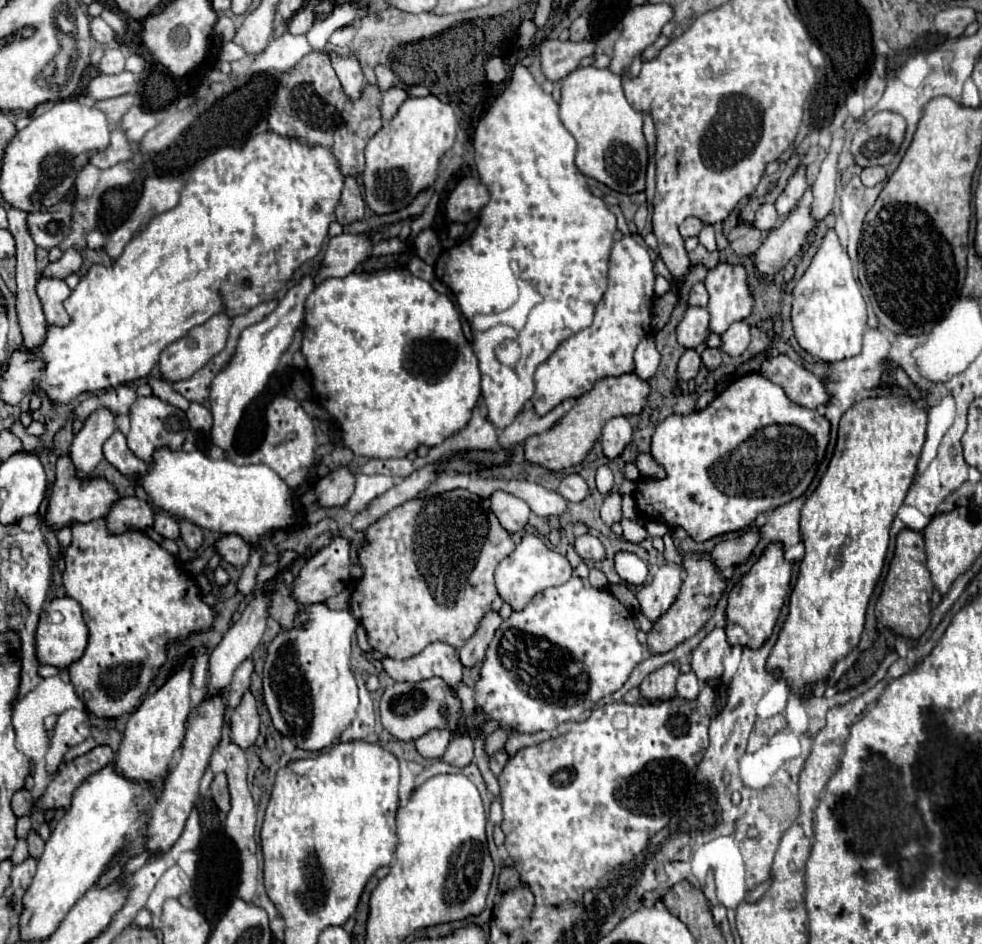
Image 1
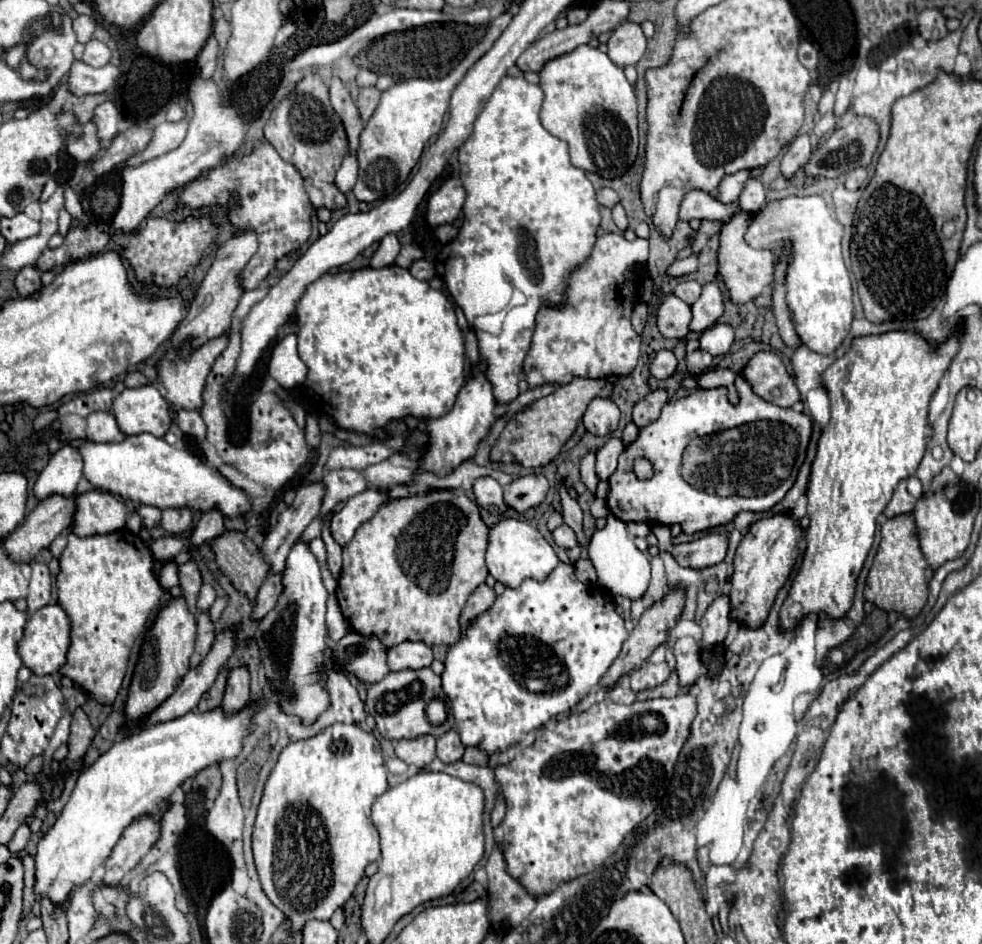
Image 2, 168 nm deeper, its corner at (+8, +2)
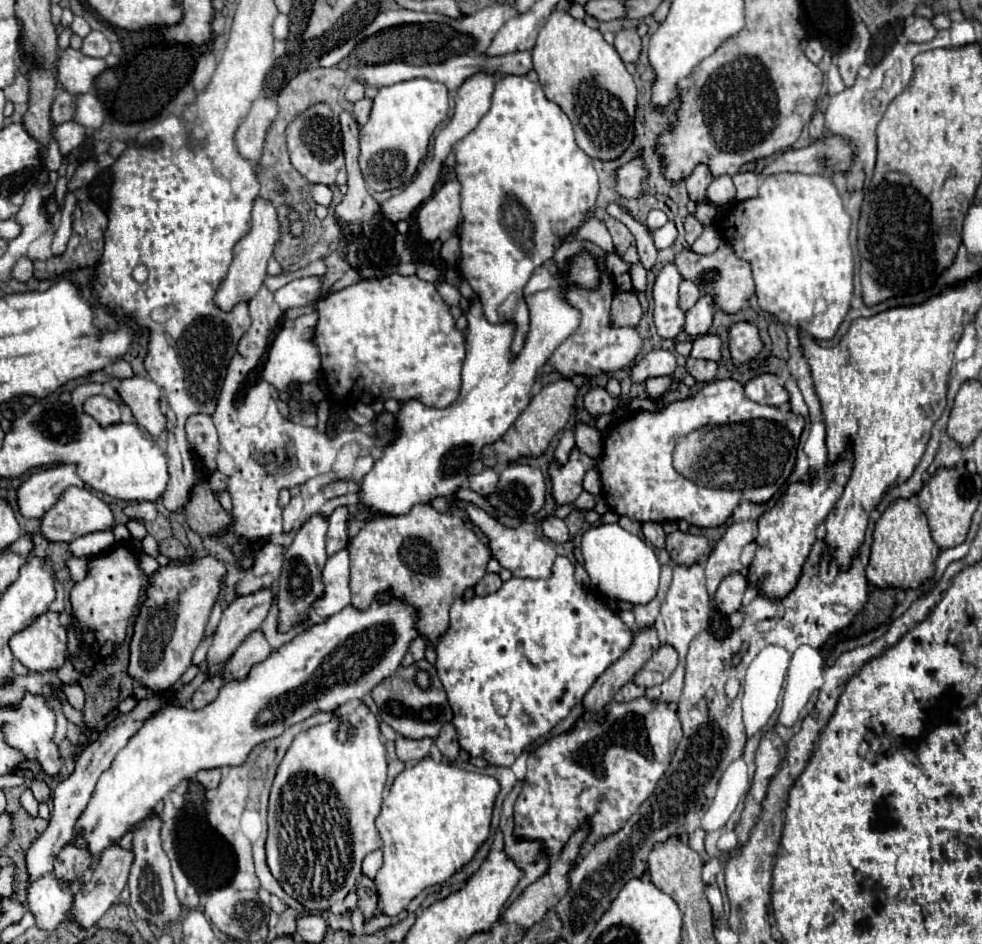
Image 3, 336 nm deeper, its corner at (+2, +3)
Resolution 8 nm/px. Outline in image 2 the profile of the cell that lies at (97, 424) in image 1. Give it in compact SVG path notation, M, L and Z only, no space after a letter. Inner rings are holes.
M63 444L41 470L39 480L35 482L35 494L39 500L51 494L73 496L77 482L83 476L83 458L77 448Z

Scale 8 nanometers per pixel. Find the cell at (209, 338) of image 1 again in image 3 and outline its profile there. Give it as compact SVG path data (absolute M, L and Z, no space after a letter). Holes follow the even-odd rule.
M257 197L255 205L253 205L251 229L243 239L237 241L237 245L233 249L233 261L231 261L231 267L229 267L229 275L219 285L219 291L215 295L215 305L219 309L231 311L239 301L249 301L259 291L259 287L263 285L263 279L267 275L267 263L269 263L279 239L281 239L281 233L279 233L277 209L273 207L271 201Z

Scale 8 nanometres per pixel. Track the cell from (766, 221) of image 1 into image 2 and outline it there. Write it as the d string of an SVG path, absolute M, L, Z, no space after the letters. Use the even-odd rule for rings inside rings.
M751 178L745 184L745 188L743 188L741 196L739 196L739 206L741 206L741 210L745 210L749 214L755 214L765 206L765 188L763 188L763 184L759 180Z

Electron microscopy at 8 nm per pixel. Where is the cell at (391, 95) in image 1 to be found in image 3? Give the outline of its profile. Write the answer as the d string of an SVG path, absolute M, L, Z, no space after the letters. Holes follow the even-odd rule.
M361 99L361 101L357 101L353 105L353 117L355 117L355 121L357 121L359 127L363 127L367 123L369 113L371 113L371 101L369 99Z

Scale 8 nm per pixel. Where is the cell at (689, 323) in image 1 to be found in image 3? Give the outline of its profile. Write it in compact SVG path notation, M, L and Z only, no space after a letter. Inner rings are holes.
M675 263L663 265L653 285L653 321L659 337L675 339L683 331L685 313L679 309L679 283L681 275Z

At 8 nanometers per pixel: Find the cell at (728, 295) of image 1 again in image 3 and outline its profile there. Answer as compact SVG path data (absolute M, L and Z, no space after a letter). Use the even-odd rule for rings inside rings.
M703 295L687 313L685 313L685 327L683 331L691 337L701 337L709 331L711 321L713 321L715 305L711 295Z

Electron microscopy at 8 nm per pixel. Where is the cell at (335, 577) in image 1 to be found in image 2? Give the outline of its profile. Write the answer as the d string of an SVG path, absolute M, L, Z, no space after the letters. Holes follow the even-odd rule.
M269 574L267 580L263 582L263 586L257 594L257 600L255 600L255 610L253 610L255 620L261 620L279 602L279 592L283 592L281 578L283 578L281 574Z

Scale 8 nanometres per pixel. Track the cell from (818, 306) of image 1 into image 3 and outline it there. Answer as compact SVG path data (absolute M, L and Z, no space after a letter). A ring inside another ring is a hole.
M777 173L777 175L769 175L761 181L759 185L759 193L753 199L745 199L739 201L735 205L731 205L727 211L723 211L721 215L715 217L713 227L717 229L719 237L723 237L733 253L739 259L745 259L751 265L753 271L753 279L755 279L755 295L759 301L759 307L771 315L775 315L783 325L791 325L797 327L801 333L811 335L813 339L831 339L835 335L835 331L839 329L841 321L845 319L849 307L851 307L851 297L853 297L853 251L849 245L849 227L851 227L851 217L847 215L847 211L843 209L843 201L841 195L835 187L835 183L829 177L823 175L803 175L803 173Z

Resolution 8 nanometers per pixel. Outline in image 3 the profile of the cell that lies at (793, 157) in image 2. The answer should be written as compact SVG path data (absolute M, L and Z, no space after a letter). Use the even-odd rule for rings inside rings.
M817 111L815 115L813 115L813 119L811 119L811 123L809 123L809 135L813 137L813 139L819 139L821 135L823 135L823 113L821 111Z

